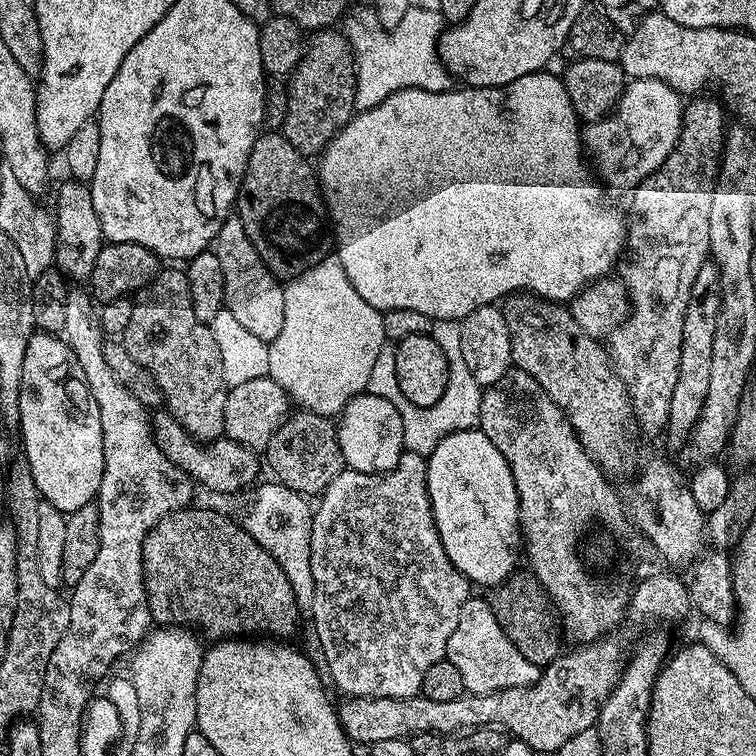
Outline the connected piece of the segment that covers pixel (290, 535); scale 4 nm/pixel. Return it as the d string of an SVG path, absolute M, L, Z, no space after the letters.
M279 482L271 483L262 485L253 494L252 505L244 512L242 526L251 534L254 542L258 542L258 546L262 546L262 550L266 550L266 554L270 554L270 558L274 558L278 562L278 566L282 566L286 578L290 581L290 587L294 590L294 598L298 602L298 606L301 610L308 610L311 609L314 602L314 573L310 570L310 530L312 529L314 508L301 492L290 490Z

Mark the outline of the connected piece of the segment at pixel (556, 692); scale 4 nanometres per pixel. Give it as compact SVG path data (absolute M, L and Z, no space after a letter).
M605 634L598 640L573 648L576 648L573 652L565 651L552 664L543 665L540 677L528 687L510 687L506 690L491 692L489 695L469 693L445 702L431 701L430 698L421 695L404 699L354 696L345 699L344 705L342 703L339 705L340 721L349 740L357 745L371 746L378 742L408 740L422 733L449 736L472 731L474 728L495 726L507 729L509 735L526 742L535 753L554 754L575 735L595 727L600 718L601 708L608 700L610 693L616 689L620 673L623 672L626 663L626 648L624 652L624 644L616 634Z

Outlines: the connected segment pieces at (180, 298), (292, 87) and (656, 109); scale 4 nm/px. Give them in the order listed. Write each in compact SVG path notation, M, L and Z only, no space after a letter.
M164 266L156 273L155 278L135 293L132 305L134 314L130 314L130 326L126 326L122 342L126 350L130 350L130 358L134 362L150 370L154 382L164 395L163 407L181 423L194 439L211 442L224 436L224 411L229 386L226 378L222 378L222 354L218 350L218 342L214 342L211 327L203 324L194 314L194 306L190 302L190 286L188 273L176 266Z
M316 30L307 37L304 56L288 84L288 113L282 134L302 155L319 157L324 147L352 121L355 104L356 63L352 47L340 30Z
M654 78L629 79L619 104L607 116L591 121L583 129L582 143L594 165L595 175L609 189L631 190L651 172L659 170L680 137L680 127L684 124L684 106L681 93L666 82Z

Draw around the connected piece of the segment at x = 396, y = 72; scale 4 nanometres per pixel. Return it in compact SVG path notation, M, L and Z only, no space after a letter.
M408 8L402 22L389 30L378 32L380 46L380 78L382 96L400 89L422 88L431 93L449 91L454 84L453 77L440 61L439 41L445 27L445 20L439 11Z

